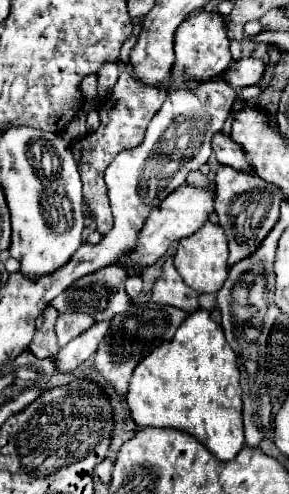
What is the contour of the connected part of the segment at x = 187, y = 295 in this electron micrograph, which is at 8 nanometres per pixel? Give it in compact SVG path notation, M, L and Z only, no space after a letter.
M169 258L163 266L163 276L153 284L153 298L155 304L169 304L175 308L181 308L185 312L195 312L199 308L197 304L199 292L189 288L179 272L173 268L173 260Z

